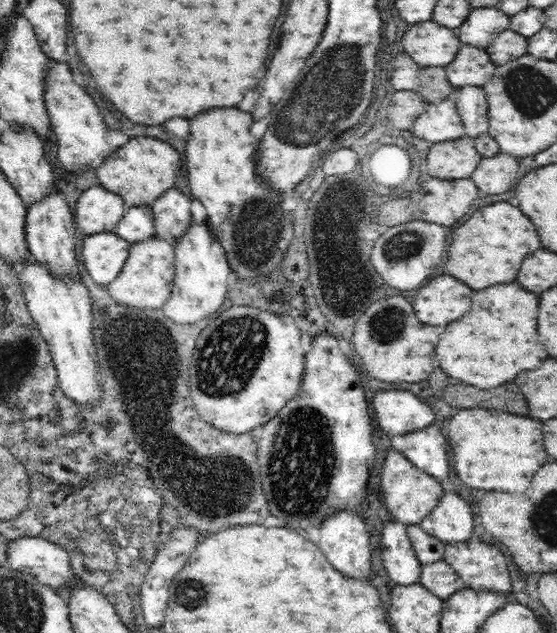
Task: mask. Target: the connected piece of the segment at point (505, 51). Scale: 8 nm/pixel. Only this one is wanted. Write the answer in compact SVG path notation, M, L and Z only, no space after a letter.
M511 29L502 31L495 41L486 47L486 51L490 55L493 63L497 65L505 65L507 61L519 59L522 55L527 54L528 38Z

